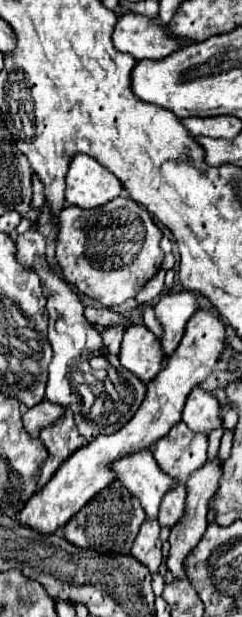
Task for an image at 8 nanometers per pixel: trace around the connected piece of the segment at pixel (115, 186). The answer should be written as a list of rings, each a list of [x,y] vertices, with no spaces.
[[[76,154],[66,176],[66,202],[78,208],[98,208],[122,192],[120,180],[100,162],[86,154]]]

